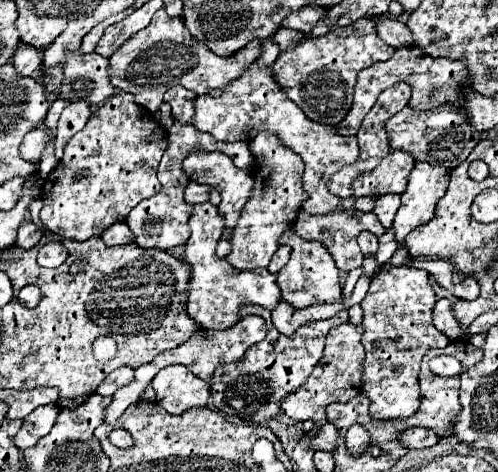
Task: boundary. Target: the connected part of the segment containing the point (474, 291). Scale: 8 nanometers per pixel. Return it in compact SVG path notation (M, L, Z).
M467 277L463 283L459 283L459 285L453 285L453 287L451 287L451 291L453 291L453 295L455 295L457 299L473 301L473 299L477 299L477 297L479 297L479 291L481 291L481 287L479 287L477 279L473 279L473 277Z

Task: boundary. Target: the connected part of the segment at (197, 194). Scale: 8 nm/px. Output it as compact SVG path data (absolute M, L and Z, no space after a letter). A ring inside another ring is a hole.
M189 183L187 189L185 189L185 201L187 203L205 203L209 201L209 185L199 185L199 183Z

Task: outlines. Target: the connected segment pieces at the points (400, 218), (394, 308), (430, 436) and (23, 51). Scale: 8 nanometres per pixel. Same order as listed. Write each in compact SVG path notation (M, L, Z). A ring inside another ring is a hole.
M415 163L407 189L401 195L401 207L393 221L393 231L399 245L405 245L407 233L435 217L435 205L445 195L447 185L449 171L445 167Z
M393 267L391 271L373 277L371 287L361 301L363 309L363 337L365 347L361 389L371 399L371 417L375 419L403 419L411 417L419 403L419 367L429 349L447 347L449 339L433 325L431 313L437 303L429 275L415 267Z
M415 427L415 429L407 429L405 433L401 433L401 441L409 447L409 449L425 449L425 447L433 447L439 443L439 435L433 429L425 429L425 427Z
M19 45L15 57L13 57L13 67L21 77L33 77L33 73L41 67L43 53L37 53L37 49L29 49L29 45Z

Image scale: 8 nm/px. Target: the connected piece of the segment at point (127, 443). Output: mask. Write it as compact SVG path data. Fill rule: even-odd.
M115 429L113 433L111 433L111 443L119 448L128 449L133 446L134 440L131 439L131 435L129 433L125 433L125 431L121 431L121 429Z

